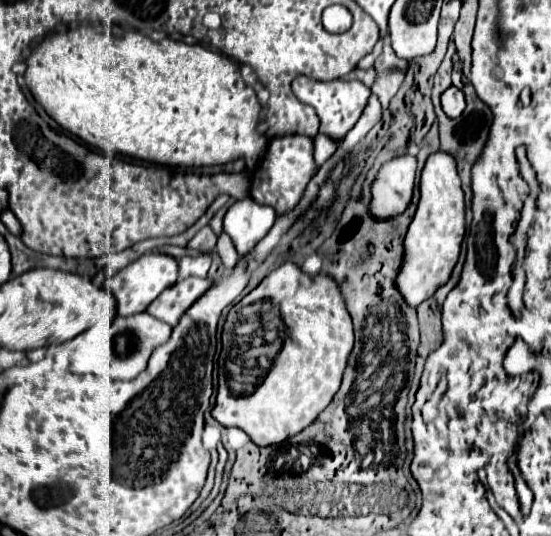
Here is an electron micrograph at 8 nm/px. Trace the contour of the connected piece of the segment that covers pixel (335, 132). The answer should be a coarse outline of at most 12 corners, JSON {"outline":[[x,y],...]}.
{"outline":[[293,81],[301,103],[315,105],[319,133],[343,137],[371,97],[355,81]]}

